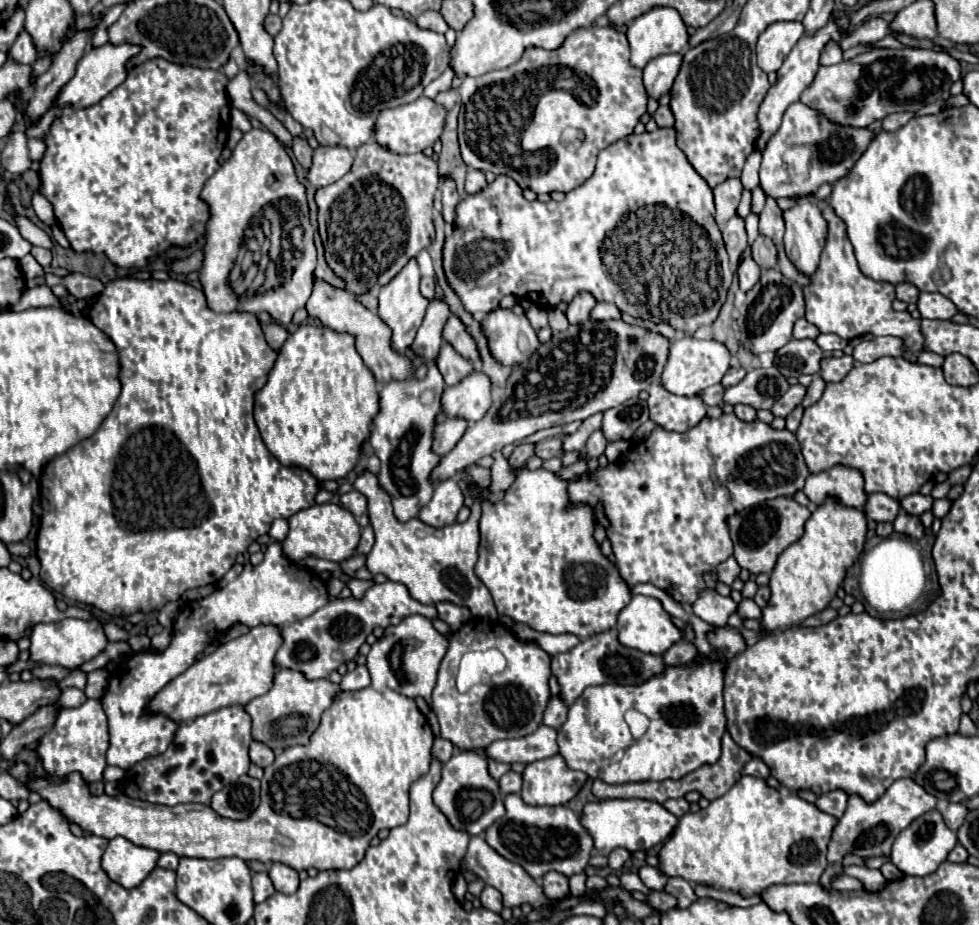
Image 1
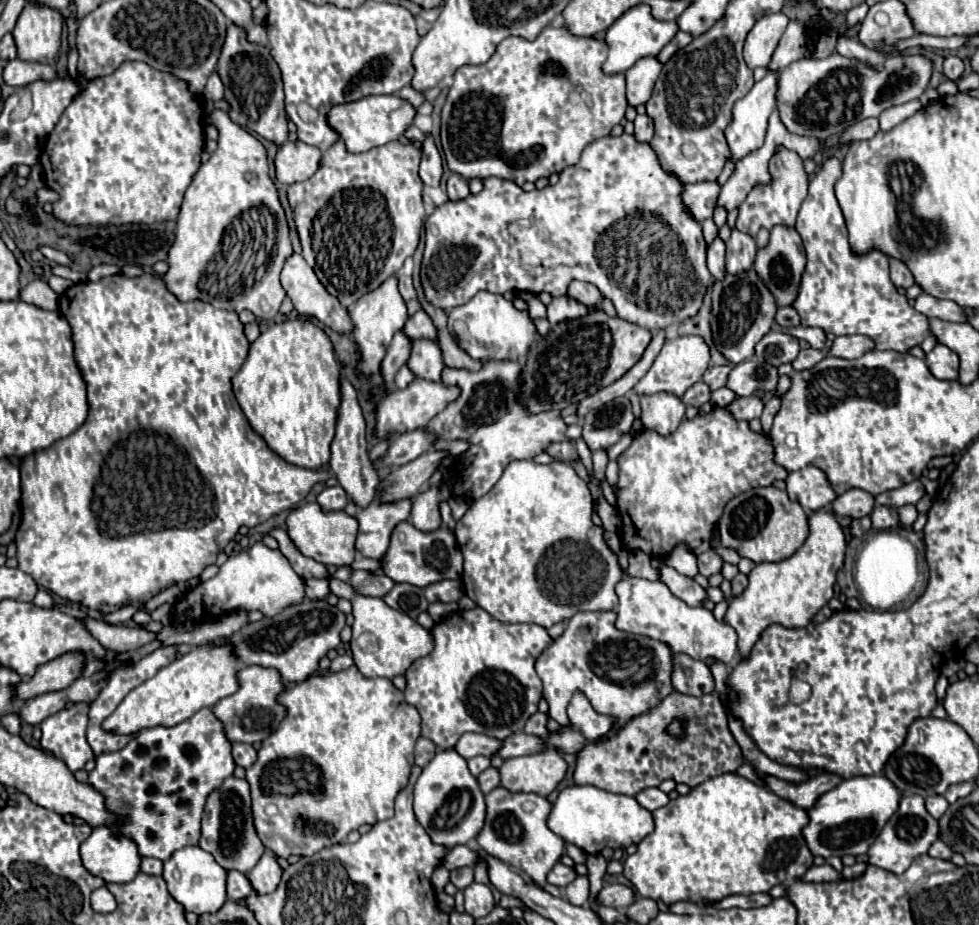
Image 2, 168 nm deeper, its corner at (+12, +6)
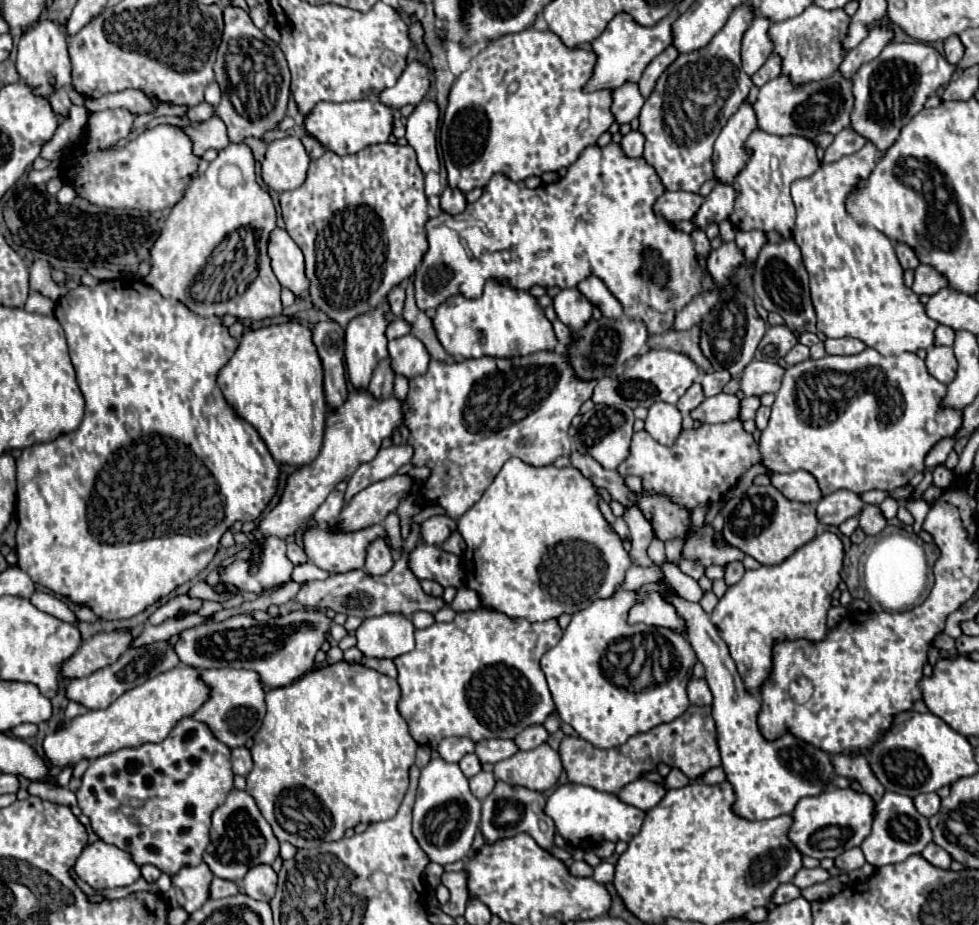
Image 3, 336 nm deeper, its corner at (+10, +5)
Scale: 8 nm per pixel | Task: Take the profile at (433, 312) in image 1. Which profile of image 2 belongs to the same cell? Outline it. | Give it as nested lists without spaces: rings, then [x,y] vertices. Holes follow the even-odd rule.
[[[398,331],[382,361],[382,375],[384,375],[386,387],[394,387],[394,375],[408,361],[410,349],[412,349],[412,339],[408,339],[408,335],[404,335],[404,331]]]

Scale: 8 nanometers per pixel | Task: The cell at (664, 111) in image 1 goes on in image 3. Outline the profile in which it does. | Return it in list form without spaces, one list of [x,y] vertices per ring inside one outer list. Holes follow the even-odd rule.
[[[636,130],[636,132],[628,132],[622,140],[620,140],[620,148],[626,156],[630,158],[638,158],[642,156],[642,150],[644,150],[644,136]]]

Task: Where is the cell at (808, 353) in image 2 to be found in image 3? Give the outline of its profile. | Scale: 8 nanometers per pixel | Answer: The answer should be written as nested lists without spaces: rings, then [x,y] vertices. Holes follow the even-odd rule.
[[[796,344],[788,354],[786,354],[786,364],[788,366],[794,366],[794,364],[798,364],[798,362],[804,362],[804,360],[808,360],[810,358],[810,350],[808,350],[808,346],[804,346],[804,344]]]

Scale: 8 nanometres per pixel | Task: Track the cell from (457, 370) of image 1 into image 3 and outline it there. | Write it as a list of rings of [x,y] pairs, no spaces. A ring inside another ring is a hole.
[[[406,334],[398,340],[390,340],[388,356],[390,356],[390,362],[392,362],[390,366],[394,368],[394,372],[406,378],[422,376],[428,370],[428,362],[430,362],[430,356],[424,344],[412,334]]]

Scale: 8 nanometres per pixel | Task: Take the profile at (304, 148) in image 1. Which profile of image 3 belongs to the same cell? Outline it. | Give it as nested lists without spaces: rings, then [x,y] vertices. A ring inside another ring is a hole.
[[[226,6],[224,24],[218,58],[214,62],[216,82],[222,90],[222,102],[216,106],[216,116],[226,124],[230,142],[240,144],[248,136],[260,138],[284,118],[290,96],[290,72],[280,46],[254,26],[246,10],[240,6]]]

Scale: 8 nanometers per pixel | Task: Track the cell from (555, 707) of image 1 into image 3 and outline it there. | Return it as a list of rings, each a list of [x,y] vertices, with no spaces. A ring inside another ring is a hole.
[[[530,726],[514,738],[518,750],[532,750],[532,748],[544,744],[546,740],[548,740],[548,732],[544,730],[544,726]]]

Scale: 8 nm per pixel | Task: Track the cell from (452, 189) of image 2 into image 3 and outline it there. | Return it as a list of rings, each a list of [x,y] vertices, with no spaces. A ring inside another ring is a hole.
[[[446,188],[442,192],[442,196],[440,196],[440,208],[442,208],[442,212],[454,216],[454,214],[458,214],[458,212],[462,212],[466,208],[466,198],[464,198],[464,194],[460,190]]]

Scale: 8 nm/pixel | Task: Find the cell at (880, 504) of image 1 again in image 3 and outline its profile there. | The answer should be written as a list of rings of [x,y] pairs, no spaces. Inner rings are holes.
[[[838,490],[832,492],[830,496],[822,496],[818,506],[816,506],[816,516],[818,522],[828,524],[828,526],[838,526],[850,516],[858,516],[862,510],[864,502],[860,500],[858,494]]]

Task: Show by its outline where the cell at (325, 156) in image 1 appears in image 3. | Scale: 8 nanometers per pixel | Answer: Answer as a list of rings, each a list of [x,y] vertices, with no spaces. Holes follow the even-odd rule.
[[[286,136],[268,144],[262,162],[262,180],[276,192],[298,188],[306,180],[310,156],[306,154],[298,136]]]

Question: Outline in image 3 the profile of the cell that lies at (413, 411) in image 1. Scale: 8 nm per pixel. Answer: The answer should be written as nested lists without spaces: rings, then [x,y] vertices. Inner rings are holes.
[[[378,538],[370,544],[368,548],[368,556],[366,556],[366,572],[370,572],[370,576],[382,576],[392,568],[394,560],[392,560],[392,552],[388,548],[388,544]]]

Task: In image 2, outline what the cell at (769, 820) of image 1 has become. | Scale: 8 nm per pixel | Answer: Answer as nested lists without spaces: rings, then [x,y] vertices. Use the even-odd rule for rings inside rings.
[[[724,773],[724,775],[718,775],[716,779],[708,779],[702,785],[694,787],[688,795],[684,795],[684,797],[680,795],[678,799],[670,801],[666,807],[656,809],[652,815],[654,815],[656,827],[654,827],[652,835],[646,835],[638,843],[638,851],[624,861],[624,875],[626,875],[626,879],[630,879],[634,883],[640,897],[650,897],[654,901],[662,901],[664,905],[670,905],[676,901],[692,901],[698,905],[710,905],[710,903],[720,901],[728,895],[750,895],[750,893],[768,891],[774,885],[790,885],[794,879],[800,879],[814,861],[814,855],[808,851],[808,845],[804,843],[804,835],[802,835],[802,829],[808,823],[808,813],[804,809],[792,805],[790,801],[778,797],[768,787],[760,787],[760,785],[756,785],[756,783],[752,783],[746,777],[740,777],[736,773]]]

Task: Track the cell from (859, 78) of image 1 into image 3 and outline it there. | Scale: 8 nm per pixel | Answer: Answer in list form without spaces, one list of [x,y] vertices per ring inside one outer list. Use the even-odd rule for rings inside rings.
[[[834,72],[826,80],[808,82],[804,86],[794,86],[786,76],[778,76],[760,88],[752,108],[758,120],[758,130],[780,136],[798,134],[814,140],[820,132],[838,134],[840,130],[844,130],[850,124],[852,102],[852,80],[842,78],[840,72]]]

